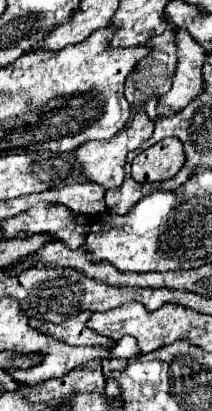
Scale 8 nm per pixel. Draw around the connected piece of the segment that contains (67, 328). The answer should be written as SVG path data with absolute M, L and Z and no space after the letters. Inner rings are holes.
M84 311L60 325L54 323L46 323L46 321L38 321L38 319L30 319L30 327L38 329L40 333L46 333L54 339L60 339L68 345L112 345L110 339L102 339L100 335L94 335L94 331L90 331L84 323L90 319L90 311Z

